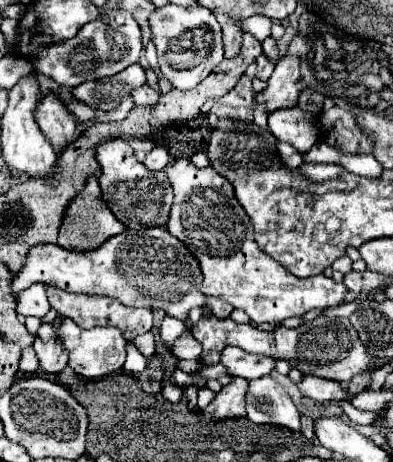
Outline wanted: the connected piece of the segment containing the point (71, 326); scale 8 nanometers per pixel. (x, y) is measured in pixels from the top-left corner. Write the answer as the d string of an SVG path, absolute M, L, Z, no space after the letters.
M64 318L58 334L62 338L64 348L70 352L68 366L78 376L84 376L88 380L96 380L96 378L102 378L102 376L118 372L126 362L126 340L122 338L122 334L116 328L98 326L98 328L84 330L78 324L74 324L70 318Z

